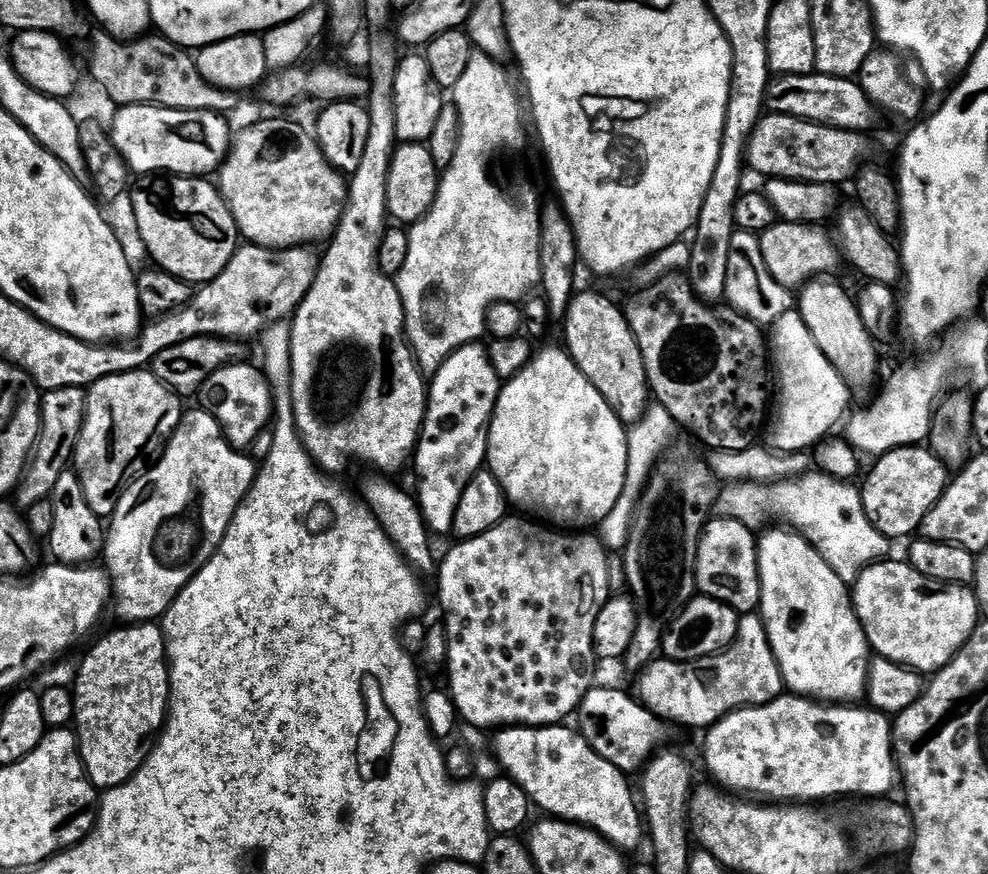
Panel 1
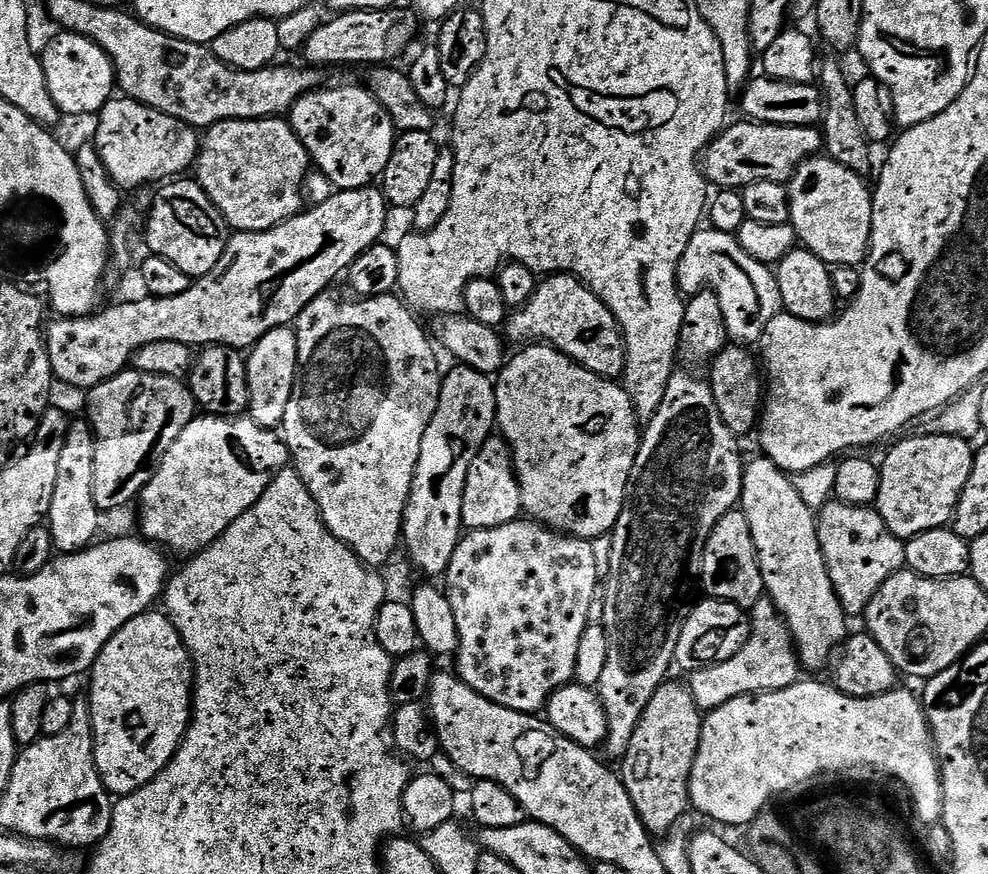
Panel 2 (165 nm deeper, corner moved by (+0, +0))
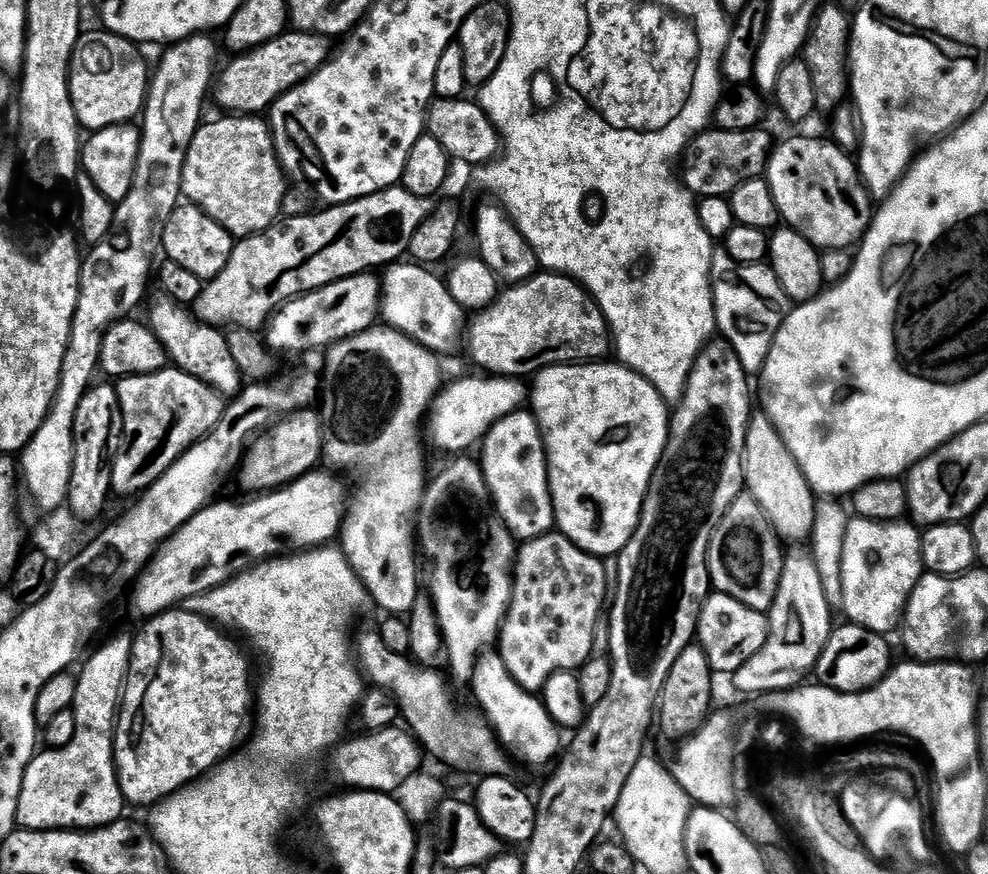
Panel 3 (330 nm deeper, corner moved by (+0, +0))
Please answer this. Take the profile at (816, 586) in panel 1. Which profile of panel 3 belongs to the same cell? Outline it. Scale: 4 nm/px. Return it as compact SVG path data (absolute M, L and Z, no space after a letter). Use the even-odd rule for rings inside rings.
M756 414L748 421L744 447L744 482L746 491L758 502L773 532L781 541L807 541L812 534L816 517L817 497L802 474L798 462L789 454L776 428L767 416Z

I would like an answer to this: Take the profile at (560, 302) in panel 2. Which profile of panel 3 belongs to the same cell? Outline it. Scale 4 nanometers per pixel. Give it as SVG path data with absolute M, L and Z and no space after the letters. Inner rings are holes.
M537 274L520 284L505 287L487 310L481 310L471 317L466 344L467 340L473 362L496 378L531 377L541 368L549 368L552 364L600 362L610 352L610 329L600 313L600 307L572 277L559 274Z

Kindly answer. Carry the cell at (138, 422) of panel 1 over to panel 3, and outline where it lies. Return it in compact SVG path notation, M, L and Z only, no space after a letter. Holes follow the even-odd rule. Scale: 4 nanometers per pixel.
M175 366L145 376L125 376L114 387L124 433L119 433L110 471L112 492L120 496L135 497L151 487L189 447L211 432L226 409L219 392Z

